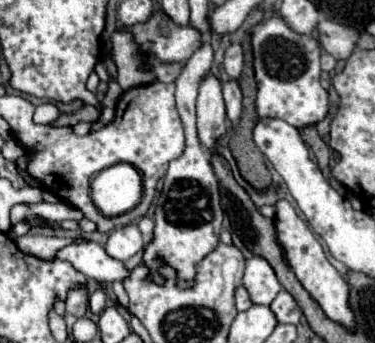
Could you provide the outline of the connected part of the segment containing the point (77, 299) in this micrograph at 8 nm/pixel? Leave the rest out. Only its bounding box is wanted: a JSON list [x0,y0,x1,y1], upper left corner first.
[65,286,89,318]

